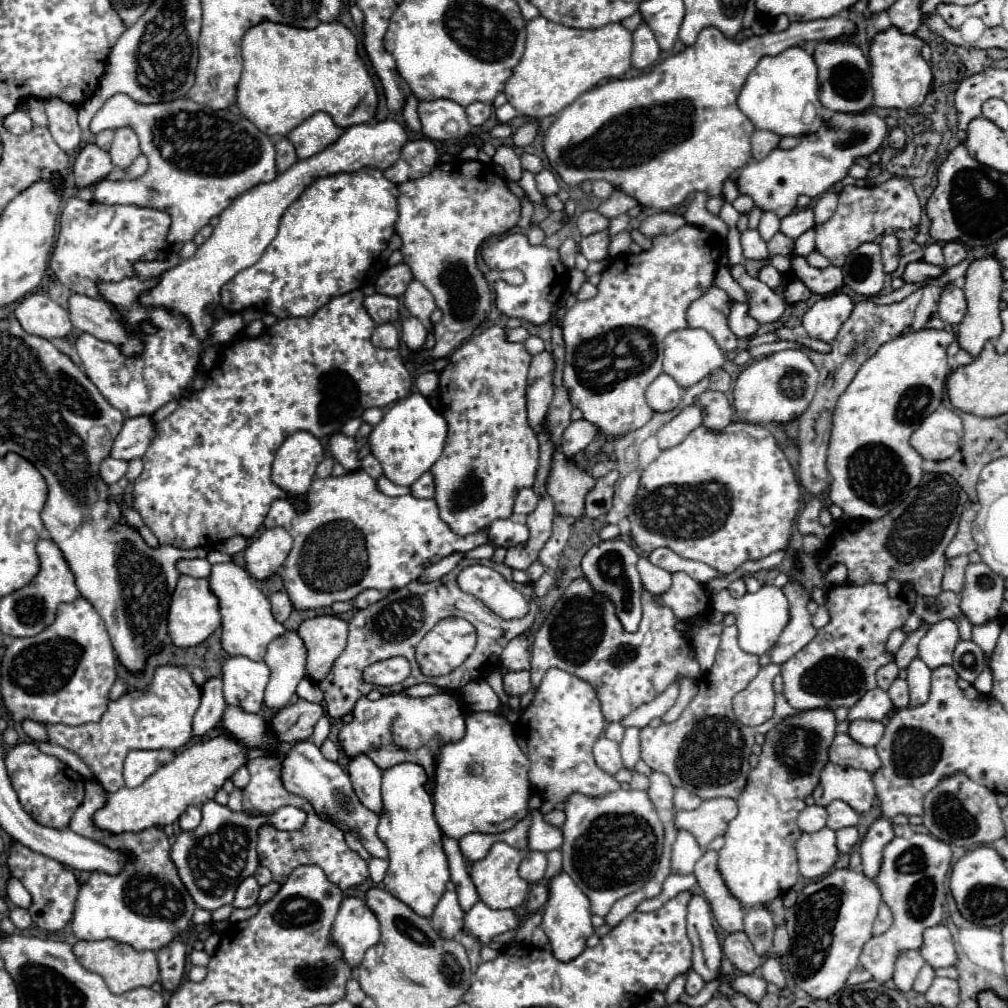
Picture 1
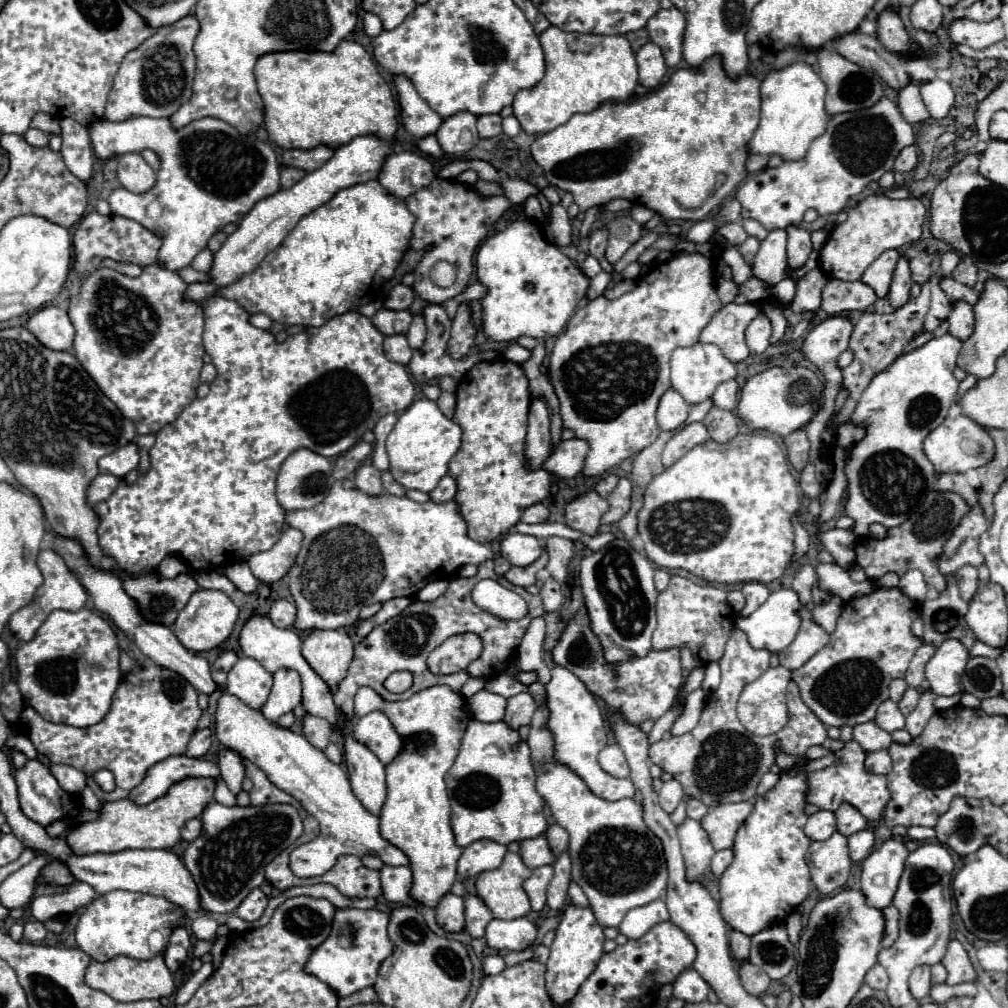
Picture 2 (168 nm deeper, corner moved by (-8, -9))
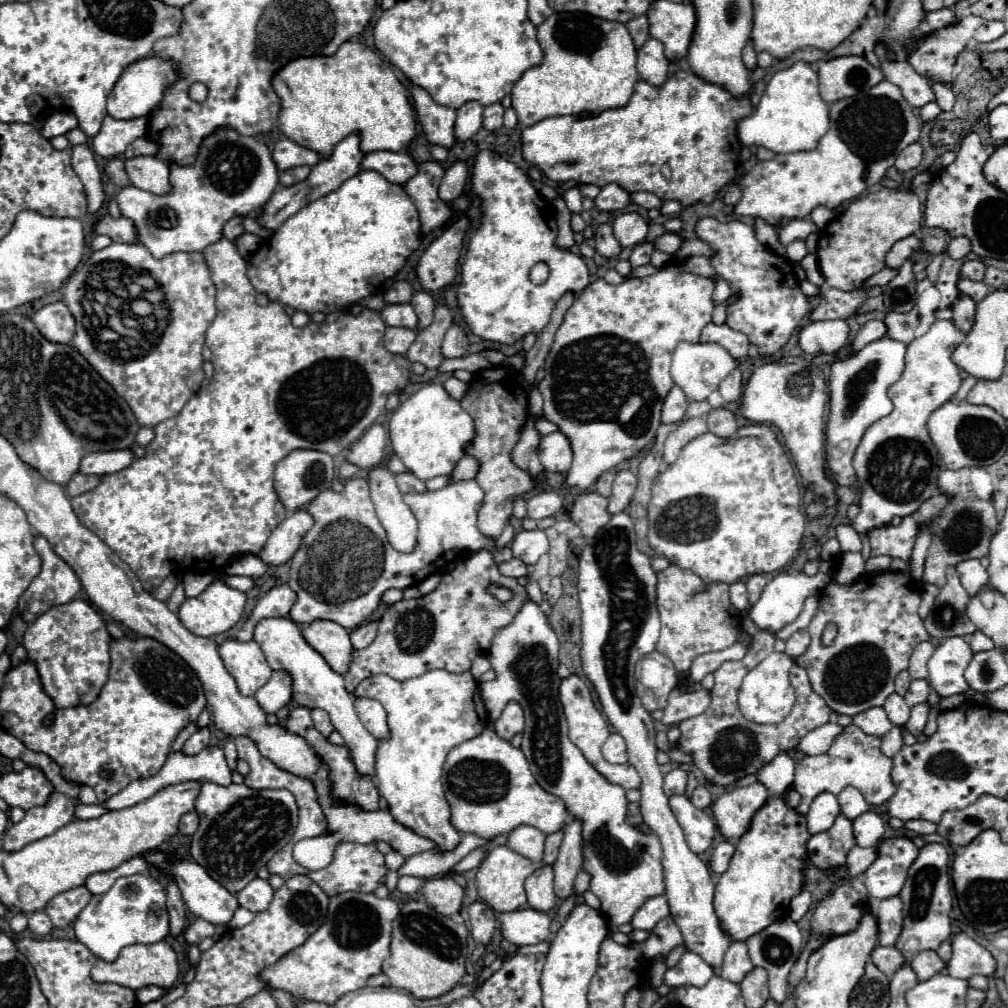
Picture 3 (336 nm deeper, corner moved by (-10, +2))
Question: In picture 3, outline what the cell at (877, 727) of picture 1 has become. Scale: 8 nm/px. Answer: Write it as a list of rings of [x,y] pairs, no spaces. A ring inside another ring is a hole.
[[[871,707],[871,709],[855,715],[853,723],[857,727],[861,727],[867,735],[875,735],[875,737],[883,737],[893,727],[893,723],[889,721],[883,707]]]

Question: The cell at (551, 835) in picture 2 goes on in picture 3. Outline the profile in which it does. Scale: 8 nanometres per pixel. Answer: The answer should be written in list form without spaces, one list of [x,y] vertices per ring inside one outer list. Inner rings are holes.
[[[557,831],[553,835],[547,835],[547,841],[545,841],[545,855],[543,855],[543,865],[553,865],[555,859],[557,859],[557,851],[559,851],[559,845],[561,845],[561,839],[563,839],[563,831]]]

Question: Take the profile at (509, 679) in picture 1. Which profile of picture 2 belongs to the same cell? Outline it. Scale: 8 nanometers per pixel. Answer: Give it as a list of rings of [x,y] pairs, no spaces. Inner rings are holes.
[[[521,692],[517,696],[511,696],[507,700],[507,712],[505,712],[505,722],[511,728],[521,728],[523,724],[531,722],[531,716],[535,712],[537,704],[533,700],[533,696],[529,696],[527,692]]]

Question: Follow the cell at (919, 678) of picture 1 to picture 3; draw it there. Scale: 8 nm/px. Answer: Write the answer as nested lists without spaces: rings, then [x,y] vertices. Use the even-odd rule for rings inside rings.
[[[919,703],[919,705],[911,707],[911,717],[909,717],[905,729],[907,729],[911,735],[919,737],[919,735],[923,733],[923,729],[925,729],[927,717],[929,717],[929,705],[927,705],[927,703]]]

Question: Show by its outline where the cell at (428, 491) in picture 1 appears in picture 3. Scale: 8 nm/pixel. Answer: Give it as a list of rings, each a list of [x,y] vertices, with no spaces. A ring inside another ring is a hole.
[[[465,455],[465,457],[457,463],[457,467],[455,467],[455,471],[453,471],[453,481],[475,479],[477,471],[479,471],[479,461],[477,461],[475,457],[471,457],[471,455]]]

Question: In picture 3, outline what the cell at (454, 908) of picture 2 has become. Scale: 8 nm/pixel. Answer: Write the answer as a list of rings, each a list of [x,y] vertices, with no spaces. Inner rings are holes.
[[[451,875],[425,881],[421,887],[421,895],[433,911],[447,917],[459,913],[463,905],[463,887]]]

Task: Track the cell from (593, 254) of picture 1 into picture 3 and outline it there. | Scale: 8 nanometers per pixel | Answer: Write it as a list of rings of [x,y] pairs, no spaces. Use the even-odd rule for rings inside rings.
[[[623,213],[615,219],[613,231],[621,247],[635,247],[647,237],[647,221],[639,213]]]

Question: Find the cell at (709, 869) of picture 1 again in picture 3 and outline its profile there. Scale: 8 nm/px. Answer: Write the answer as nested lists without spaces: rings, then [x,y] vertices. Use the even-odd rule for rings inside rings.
[[[733,941],[725,953],[725,959],[721,965],[721,977],[731,983],[741,983],[751,969],[753,969],[753,963],[747,955],[747,945],[743,941]]]

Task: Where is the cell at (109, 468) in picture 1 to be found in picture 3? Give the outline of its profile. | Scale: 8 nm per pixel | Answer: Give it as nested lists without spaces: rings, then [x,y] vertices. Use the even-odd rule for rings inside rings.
[[[75,473],[69,479],[69,483],[65,485],[65,493],[67,493],[67,497],[83,495],[83,493],[95,489],[99,485],[99,481],[101,481],[101,477],[97,477],[97,475],[81,475],[81,473]]]

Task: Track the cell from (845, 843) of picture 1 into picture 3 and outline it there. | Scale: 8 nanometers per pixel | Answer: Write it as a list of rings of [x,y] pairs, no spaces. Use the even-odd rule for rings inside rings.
[[[867,811],[857,819],[853,819],[853,833],[859,847],[875,847],[881,841],[883,831],[885,831],[885,825],[881,817],[873,811]]]

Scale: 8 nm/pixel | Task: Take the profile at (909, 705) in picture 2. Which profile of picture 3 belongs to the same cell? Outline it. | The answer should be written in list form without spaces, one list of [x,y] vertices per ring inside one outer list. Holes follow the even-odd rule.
[[[913,681],[911,687],[909,687],[909,691],[907,691],[907,695],[905,695],[907,705],[915,707],[919,703],[925,703],[927,697],[929,697],[929,691],[931,691],[931,687],[929,687],[927,681]]]

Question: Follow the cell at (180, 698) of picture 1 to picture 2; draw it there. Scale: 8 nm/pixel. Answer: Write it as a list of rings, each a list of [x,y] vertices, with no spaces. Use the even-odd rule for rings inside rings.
[[[143,666],[137,674],[129,674],[121,680],[113,694],[113,704],[105,720],[91,728],[75,728],[67,724],[53,724],[43,720],[33,708],[25,708],[21,718],[27,728],[27,736],[35,748],[49,756],[55,764],[67,764],[81,770],[87,776],[87,784],[99,796],[101,802],[127,798],[129,792],[143,780],[149,766],[167,756],[183,754],[197,730],[197,720],[203,710],[197,704],[197,690],[179,674],[161,666]],[[109,770],[115,776],[115,790],[103,792],[93,774]]]

